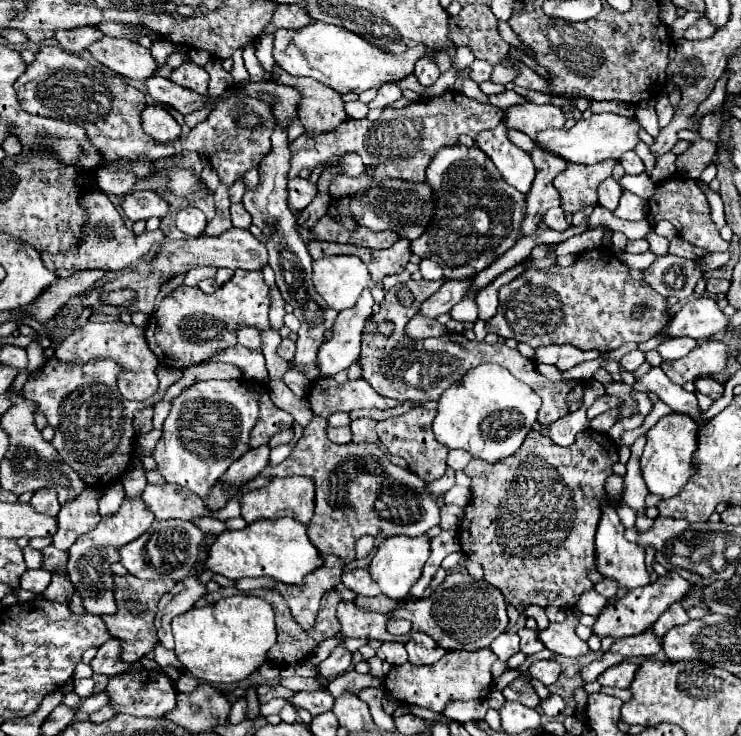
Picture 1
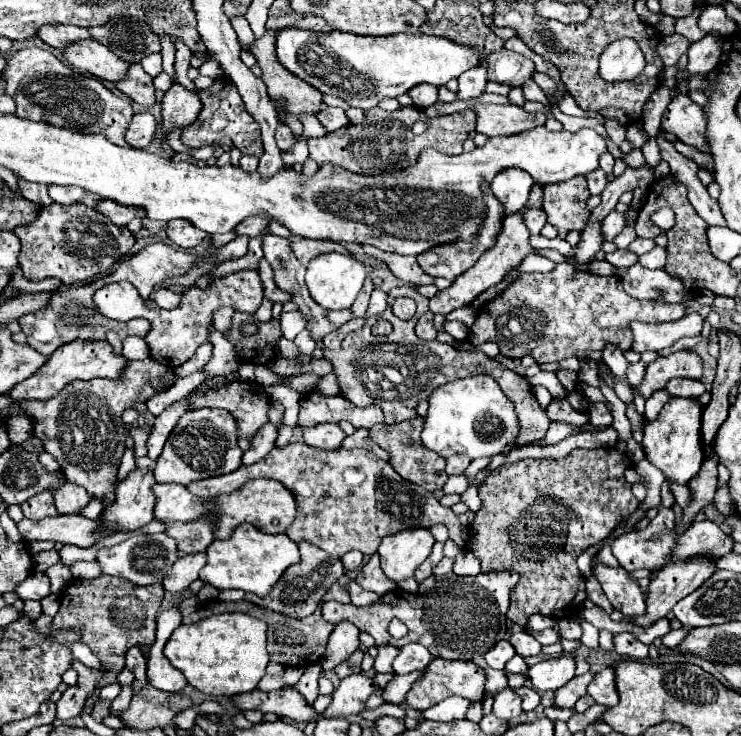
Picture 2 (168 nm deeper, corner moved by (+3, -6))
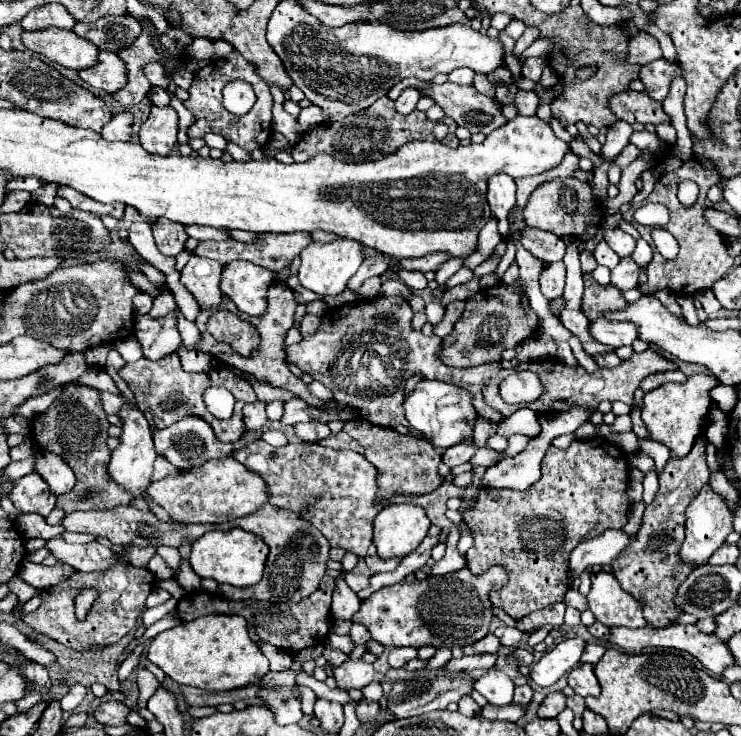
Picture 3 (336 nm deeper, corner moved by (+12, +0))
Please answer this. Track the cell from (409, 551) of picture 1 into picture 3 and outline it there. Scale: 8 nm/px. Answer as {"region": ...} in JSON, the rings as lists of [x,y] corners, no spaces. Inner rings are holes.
{"region":[[[392,503],[374,519],[374,545],[380,557],[406,557],[428,535],[430,519],[420,505]]]}

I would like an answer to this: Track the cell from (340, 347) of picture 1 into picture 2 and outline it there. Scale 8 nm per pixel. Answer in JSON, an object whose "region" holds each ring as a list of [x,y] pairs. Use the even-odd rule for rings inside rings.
{"region":[[[367,279],[365,281],[365,285],[363,285],[363,289],[361,289],[361,295],[355,299],[355,303],[351,305],[351,313],[355,315],[355,317],[363,317],[365,315],[365,311],[367,311],[367,305],[369,305],[369,293],[373,291],[373,281],[371,279]]]}

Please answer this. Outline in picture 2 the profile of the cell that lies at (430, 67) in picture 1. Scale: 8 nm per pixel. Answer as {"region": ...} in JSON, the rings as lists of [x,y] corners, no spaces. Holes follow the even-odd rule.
{"region":[[[419,83],[417,87],[409,89],[409,97],[413,99],[415,107],[429,107],[437,101],[437,87],[431,83]]]}

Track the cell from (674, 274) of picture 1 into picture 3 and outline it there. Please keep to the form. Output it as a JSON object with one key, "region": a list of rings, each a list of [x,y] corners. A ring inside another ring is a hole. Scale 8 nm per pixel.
{"region":[[[626,257],[612,269],[612,285],[622,291],[632,289],[638,285],[638,273],[640,267],[634,263],[632,257]]]}

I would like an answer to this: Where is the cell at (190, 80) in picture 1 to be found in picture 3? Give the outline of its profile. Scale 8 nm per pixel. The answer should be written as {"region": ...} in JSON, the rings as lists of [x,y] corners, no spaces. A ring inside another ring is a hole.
{"region":[[[152,105],[148,119],[140,127],[140,145],[148,153],[168,155],[178,143],[178,113],[172,107]]]}

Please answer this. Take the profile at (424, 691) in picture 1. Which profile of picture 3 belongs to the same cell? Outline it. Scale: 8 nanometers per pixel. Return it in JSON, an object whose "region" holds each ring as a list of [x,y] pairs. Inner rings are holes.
{"region":[[[484,653],[484,655],[464,655],[462,659],[452,659],[446,669],[448,671],[470,671],[470,669],[490,669],[496,663],[496,653]]]}

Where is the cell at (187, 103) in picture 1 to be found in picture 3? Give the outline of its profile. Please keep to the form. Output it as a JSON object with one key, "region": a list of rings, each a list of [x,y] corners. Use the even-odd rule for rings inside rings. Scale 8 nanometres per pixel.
{"region":[[[98,51],[98,61],[90,69],[78,71],[78,77],[106,93],[114,93],[116,89],[122,89],[126,85],[126,67],[124,61],[116,53],[108,51]]]}

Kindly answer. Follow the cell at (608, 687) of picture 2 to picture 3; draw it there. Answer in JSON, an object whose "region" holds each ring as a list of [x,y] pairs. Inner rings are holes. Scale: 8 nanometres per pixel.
{"region":[[[582,663],[580,667],[574,667],[568,675],[568,683],[576,691],[576,695],[580,695],[580,697],[600,693],[600,685],[598,685],[598,679],[594,675],[594,667],[588,665],[588,663]]]}

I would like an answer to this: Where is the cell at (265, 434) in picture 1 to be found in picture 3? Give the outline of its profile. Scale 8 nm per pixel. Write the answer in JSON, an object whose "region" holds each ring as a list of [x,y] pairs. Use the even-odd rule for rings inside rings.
{"region":[[[176,353],[160,359],[160,361],[148,361],[148,359],[140,359],[136,363],[126,363],[120,373],[118,373],[126,383],[128,387],[132,389],[134,393],[134,399],[136,399],[136,405],[138,409],[144,413],[146,421],[150,423],[150,429],[158,431],[158,429],[166,429],[168,425],[184,419],[186,415],[194,415],[194,417],[204,417],[210,427],[214,429],[216,437],[224,443],[234,443],[238,441],[244,433],[246,433],[246,425],[242,421],[242,405],[244,403],[252,403],[256,401],[256,393],[252,389],[252,385],[242,379],[242,377],[236,377],[232,375],[230,371],[224,371],[224,369],[210,369],[210,371],[204,371],[204,373],[186,373],[182,367],[180,367],[180,359]],[[212,385],[224,385],[234,397],[236,397],[236,407],[234,407],[234,413],[228,421],[220,421],[216,417],[212,417],[208,411],[206,411],[206,405],[202,401],[202,393],[204,389],[212,387]]]}

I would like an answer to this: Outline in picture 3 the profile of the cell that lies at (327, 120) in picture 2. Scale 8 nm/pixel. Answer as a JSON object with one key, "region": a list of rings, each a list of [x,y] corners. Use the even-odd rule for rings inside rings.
{"region":[[[310,105],[310,107],[306,107],[306,109],[300,111],[300,115],[298,115],[296,121],[300,123],[300,127],[302,127],[304,131],[308,131],[308,129],[314,129],[316,125],[320,125],[320,123],[324,121],[324,117],[322,117],[320,109],[316,109],[314,105]]]}

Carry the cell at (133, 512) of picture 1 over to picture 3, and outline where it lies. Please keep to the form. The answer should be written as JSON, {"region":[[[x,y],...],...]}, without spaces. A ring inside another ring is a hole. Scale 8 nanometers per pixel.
{"region":[[[122,395],[122,399],[124,399],[124,405],[118,411],[118,417],[122,421],[122,435],[118,437],[120,445],[112,451],[112,459],[110,459],[108,471],[116,479],[118,485],[122,485],[124,489],[132,491],[134,497],[142,497],[142,493],[150,485],[152,463],[156,459],[156,451],[154,451],[154,443],[152,443],[152,431],[150,431],[148,423],[144,421],[144,415],[138,411],[138,407],[134,403],[130,403],[124,395]]]}

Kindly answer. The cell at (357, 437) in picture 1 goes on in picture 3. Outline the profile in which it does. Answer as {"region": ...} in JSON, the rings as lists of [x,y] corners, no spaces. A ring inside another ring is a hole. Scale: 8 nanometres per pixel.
{"region":[[[344,431],[334,433],[334,435],[326,437],[324,441],[318,441],[318,445],[330,447],[330,449],[348,449],[348,451],[354,451],[354,453],[364,451],[364,447],[358,441],[352,441],[352,437],[348,437],[348,433],[344,433]]]}

